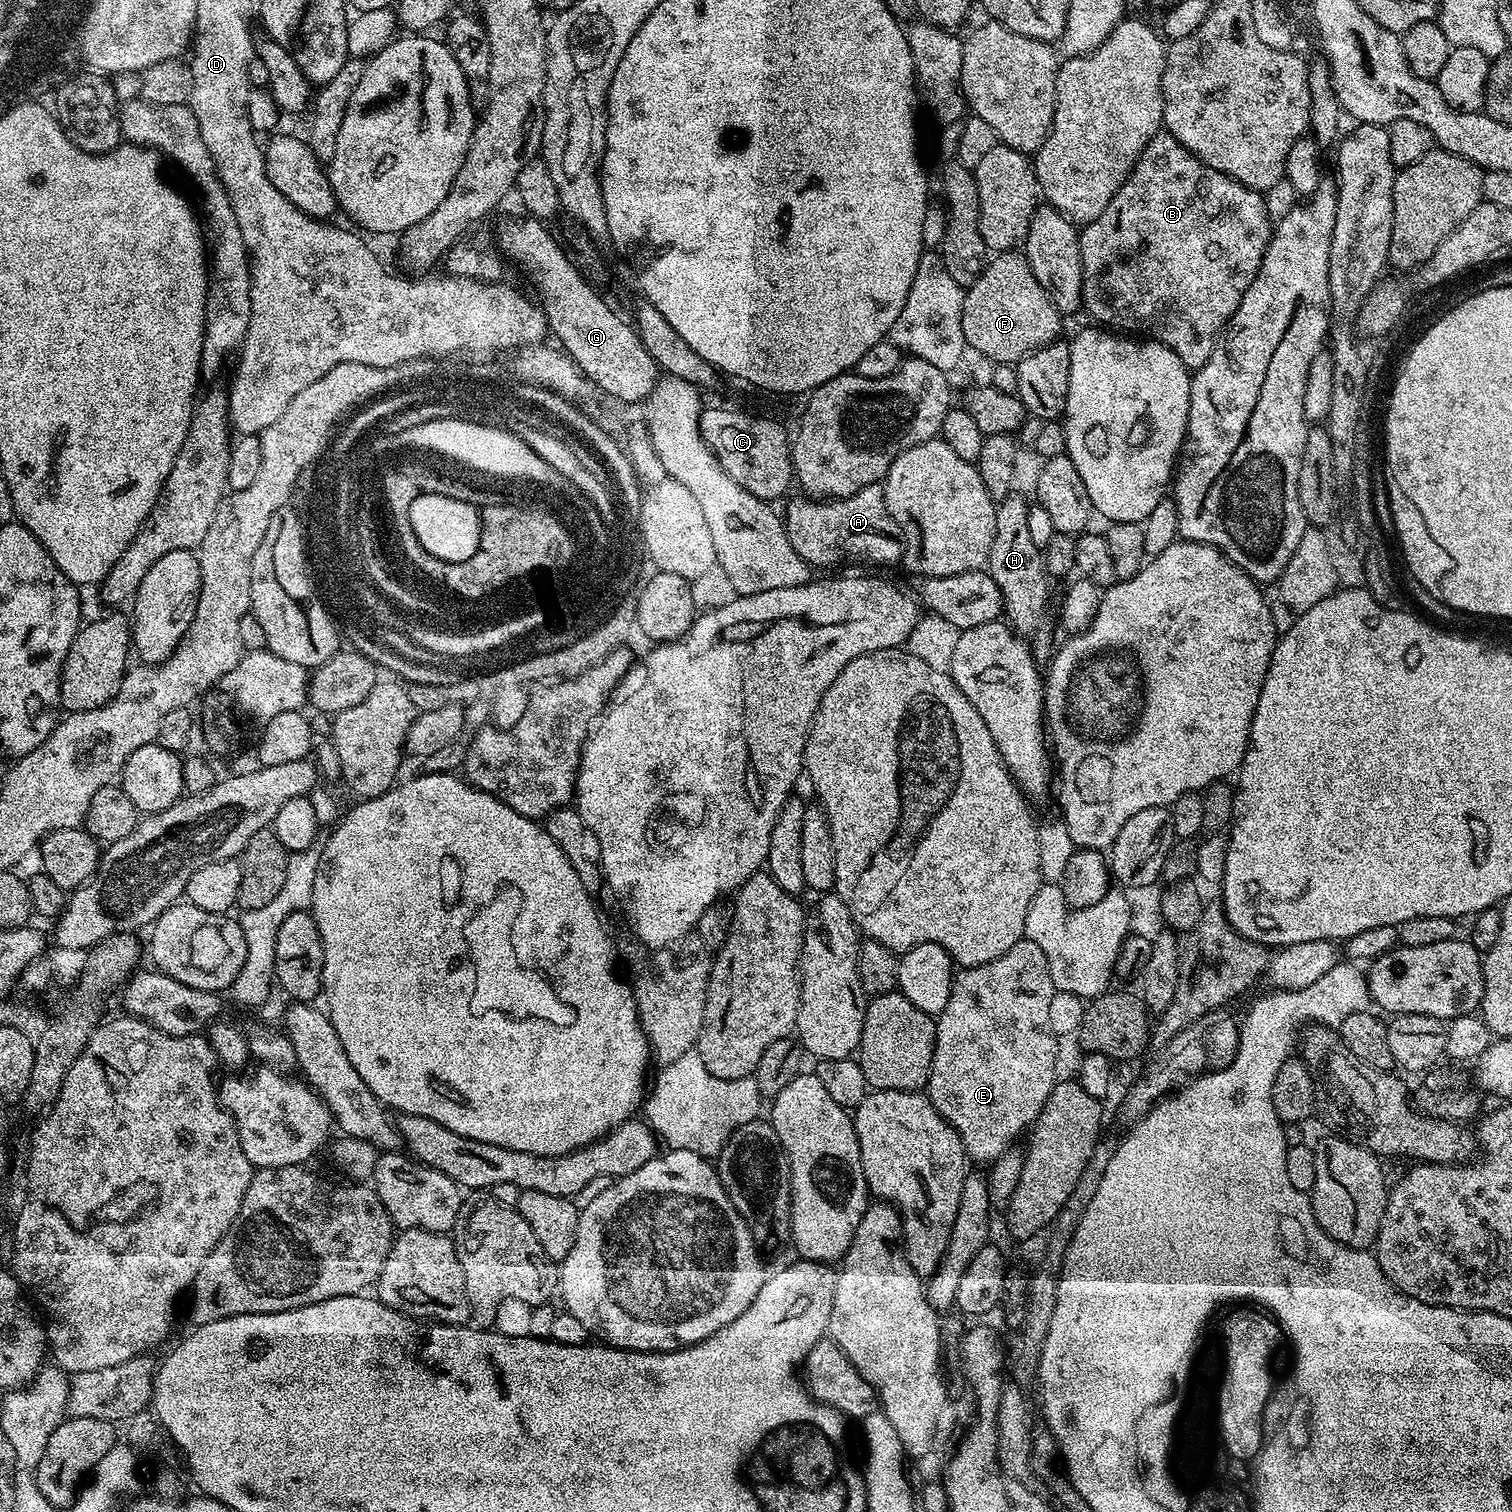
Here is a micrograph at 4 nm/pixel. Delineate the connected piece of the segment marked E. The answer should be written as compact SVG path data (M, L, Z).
M1027 938L1010 946L1010 950L1006 950L1006 954L994 958L994 962L986 962L973 968L961 967L955 973L950 990L950 1002L946 1002L946 1010L942 1010L939 1016L935 1017L936 1045L934 1046L932 1069L928 1075L926 1095L932 1101L932 1105L942 1114L944 1121L956 1129L956 1133L962 1138L964 1151L968 1153L969 1161L976 1163L977 1160L978 1163L987 1165L989 1162L997 1160L1003 1152L1009 1151L1015 1145L1012 1143L1020 1135L1023 1137L1031 1129L1032 1125L1036 1123L1042 1106L1046 1106L1046 1098L1050 1098L1050 1094L1058 1082L1056 1036L1052 1033L1052 999L1057 999L1057 996L1056 987L1050 976L1050 966L1046 960L1046 954L1042 952L1042 946L1038 946L1038 942Z

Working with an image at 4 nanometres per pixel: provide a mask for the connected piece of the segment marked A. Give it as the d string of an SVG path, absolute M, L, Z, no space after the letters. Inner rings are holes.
M883 483L866 486L841 500L817 502L812 498L799 499L789 502L788 513L784 512L782 519L790 545L813 569L840 564L844 556L849 556L852 560L865 560L868 564L896 564L903 558L904 548L906 549L904 529L898 526L898 522L894 522L894 518L886 510Z

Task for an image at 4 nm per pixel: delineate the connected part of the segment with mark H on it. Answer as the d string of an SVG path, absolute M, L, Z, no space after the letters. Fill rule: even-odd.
M1013 494L999 501L996 506L994 522L994 542L990 546L990 554L986 571L998 582L1004 599L1003 615L1013 632L1028 638L1046 616L1044 607L1048 604L1048 583L1050 577L1044 568L1042 550L1034 546L1030 539L1030 529L1026 526L1026 514L1030 507L1019 494Z

